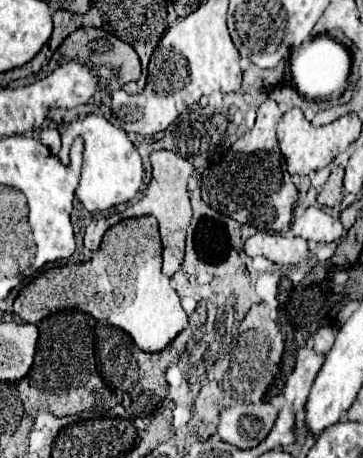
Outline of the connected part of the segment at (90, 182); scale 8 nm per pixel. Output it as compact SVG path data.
M90 113L84 119L72 121L62 131L62 149L58 153L60 161L70 161L68 151L70 151L72 141L78 135L82 135L82 139L84 139L84 167L82 167L80 185L76 189L78 201L93 214L106 211L114 205L132 201L142 185L144 167L142 167L142 159L140 159L136 147L128 139L126 131L114 127L108 119L104 119L102 115L96 115L96 113Z

